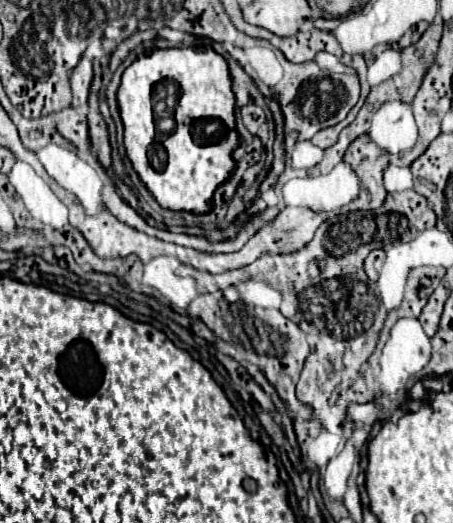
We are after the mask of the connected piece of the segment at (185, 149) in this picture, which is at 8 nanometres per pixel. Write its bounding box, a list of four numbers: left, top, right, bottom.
[118,46,240,214]

